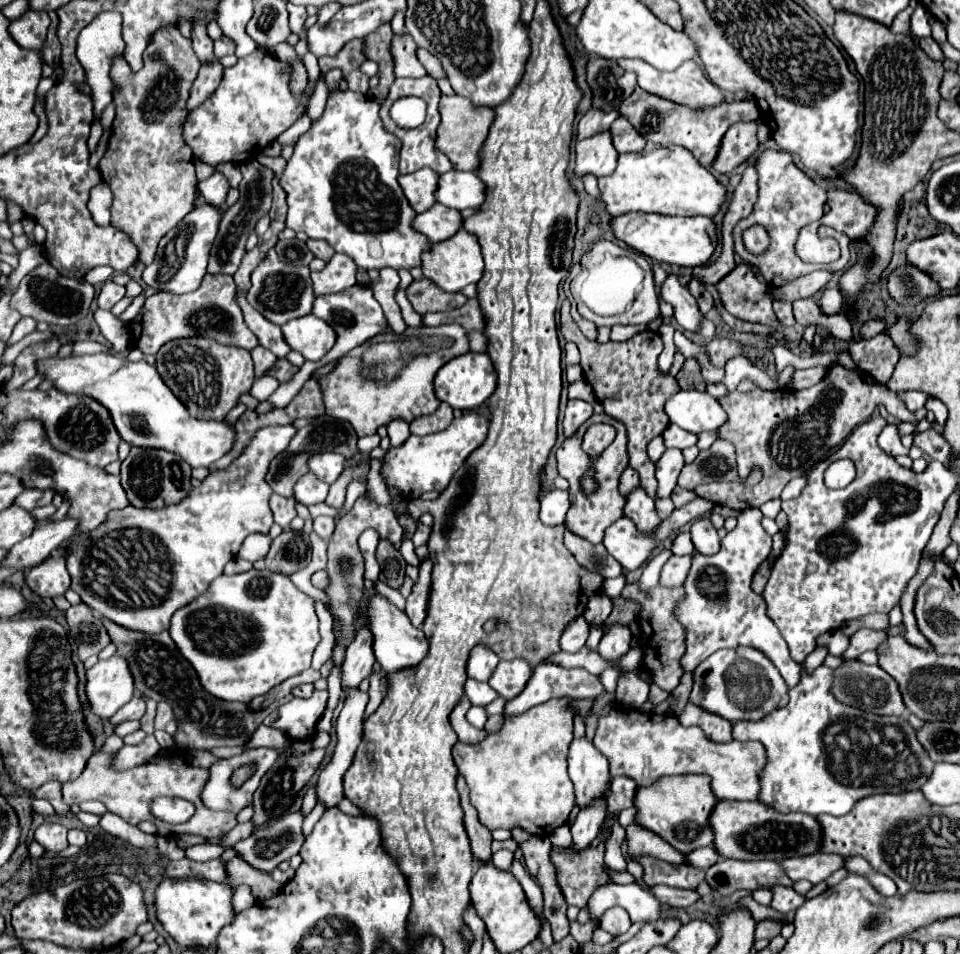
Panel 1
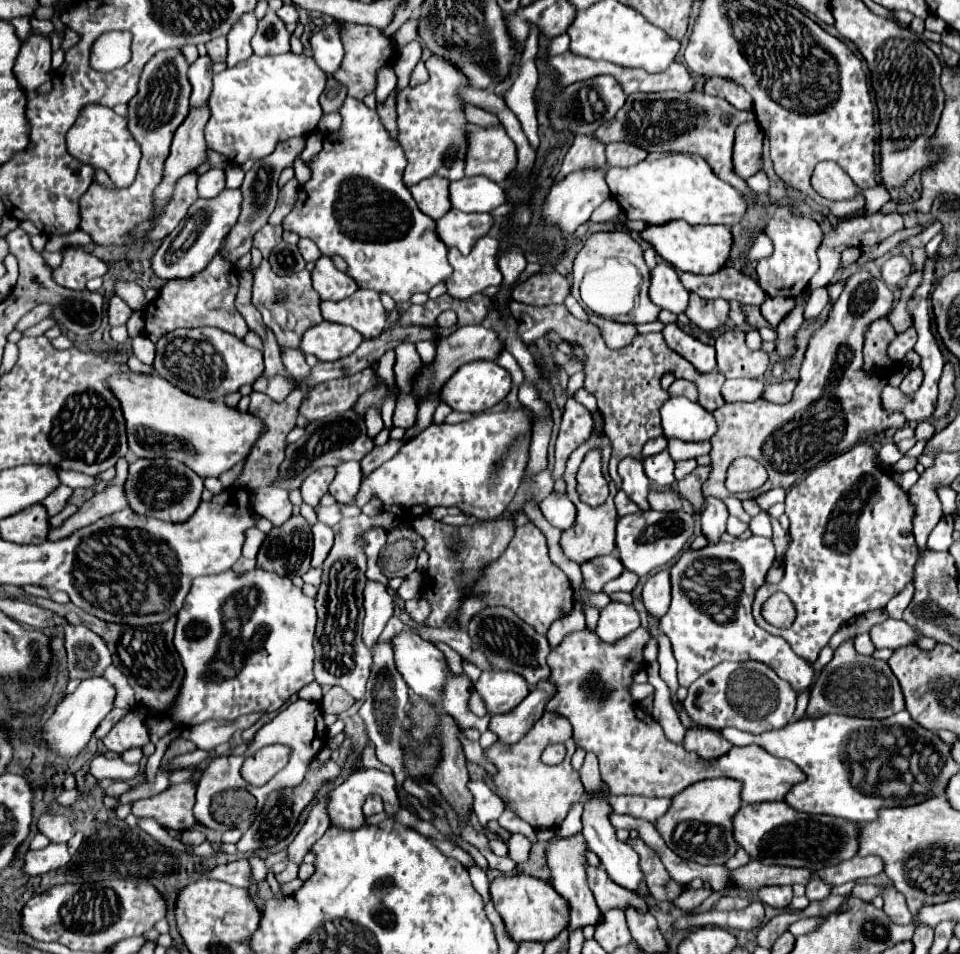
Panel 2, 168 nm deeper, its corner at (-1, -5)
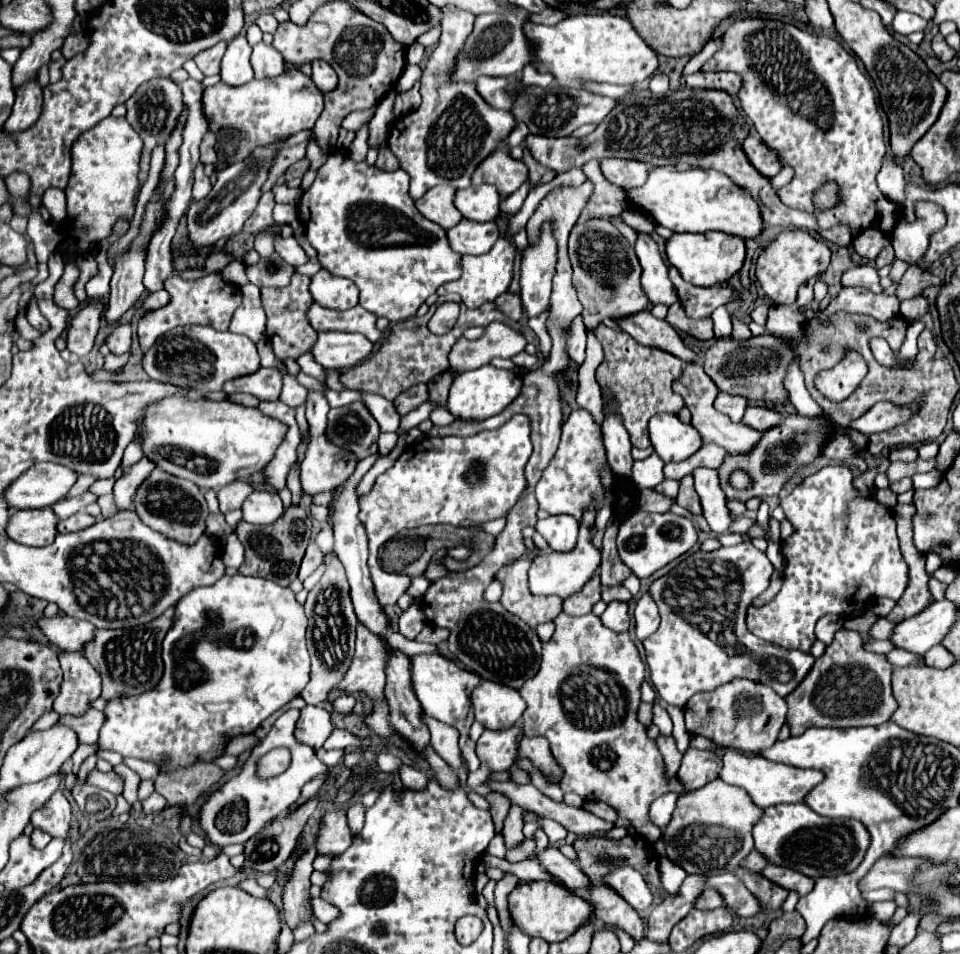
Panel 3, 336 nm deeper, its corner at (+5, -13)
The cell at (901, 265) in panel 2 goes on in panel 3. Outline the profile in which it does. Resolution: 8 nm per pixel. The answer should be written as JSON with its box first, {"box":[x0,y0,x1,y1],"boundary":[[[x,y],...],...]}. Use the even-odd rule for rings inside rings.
{"box":[842,265,882,293],"boundary":[[[860,265],[860,267],[852,267],[850,271],[846,271],[842,275],[842,285],[862,285],[874,293],[882,293],[882,285],[880,285],[880,275],[876,271],[876,267],[872,265]]]}

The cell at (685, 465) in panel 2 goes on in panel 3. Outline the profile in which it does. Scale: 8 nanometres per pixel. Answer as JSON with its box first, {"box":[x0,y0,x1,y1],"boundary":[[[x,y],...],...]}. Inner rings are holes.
{"box":[656,479,680,497],"boundary":[[[664,479],[660,485],[656,485],[656,491],[658,491],[658,493],[662,493],[662,495],[668,495],[668,497],[676,497],[678,487],[680,487],[680,481]]]}

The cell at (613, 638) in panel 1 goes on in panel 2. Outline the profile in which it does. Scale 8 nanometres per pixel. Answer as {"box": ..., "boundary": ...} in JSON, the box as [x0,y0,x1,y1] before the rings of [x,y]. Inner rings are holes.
{"box":[596,601,640,643],"boundary":[[[610,601],[600,611],[600,619],[598,619],[596,633],[604,641],[612,643],[612,641],[628,635],[630,631],[634,631],[638,627],[640,627],[640,617],[638,617],[638,611],[634,609],[634,605]]]}

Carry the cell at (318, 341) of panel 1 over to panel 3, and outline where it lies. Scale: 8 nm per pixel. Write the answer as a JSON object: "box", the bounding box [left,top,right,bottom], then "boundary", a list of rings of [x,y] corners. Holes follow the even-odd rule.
{"box":[310,331,374,369],"boundary":[[[320,331],[316,345],[310,349],[314,361],[326,369],[350,369],[362,363],[374,343],[358,333],[342,333],[342,331]]]}

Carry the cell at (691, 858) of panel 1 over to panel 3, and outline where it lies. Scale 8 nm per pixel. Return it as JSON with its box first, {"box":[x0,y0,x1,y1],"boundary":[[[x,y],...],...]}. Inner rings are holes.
{"box":[742,851,768,873],"boundary":[[[752,851],[752,853],[742,861],[742,867],[748,869],[748,871],[752,871],[752,873],[762,871],[766,865],[768,865],[768,863],[764,861],[764,857],[762,857],[758,851]]]}

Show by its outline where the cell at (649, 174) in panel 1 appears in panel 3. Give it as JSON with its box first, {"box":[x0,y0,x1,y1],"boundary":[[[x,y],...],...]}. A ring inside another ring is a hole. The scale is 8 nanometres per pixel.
{"box":[624,167,762,239],"boundary":[[[674,167],[650,169],[648,181],[634,189],[624,189],[626,201],[646,211],[662,227],[674,233],[706,233],[722,231],[742,239],[756,239],[762,233],[762,219],[756,201],[744,191],[732,185],[732,181],[714,171],[702,167],[686,167],[684,171]]]}

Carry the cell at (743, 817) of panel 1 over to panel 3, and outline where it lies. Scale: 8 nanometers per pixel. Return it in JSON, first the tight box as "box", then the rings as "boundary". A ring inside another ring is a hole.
{"box":[752,803,870,879],"boundary":[[[804,803],[774,805],[764,809],[762,817],[752,827],[754,849],[766,857],[770,865],[800,871],[812,879],[824,875],[852,873],[870,845],[866,827],[854,819],[828,819],[816,815]]]}

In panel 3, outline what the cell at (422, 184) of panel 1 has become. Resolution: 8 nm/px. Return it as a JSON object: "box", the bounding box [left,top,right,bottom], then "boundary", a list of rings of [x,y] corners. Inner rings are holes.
{"box":[416,185,462,229],"boundary":[[[450,185],[432,187],[416,201],[416,209],[428,221],[440,225],[442,229],[450,229],[452,225],[456,225],[462,219],[462,215],[454,207],[454,193],[456,193],[456,189]]]}

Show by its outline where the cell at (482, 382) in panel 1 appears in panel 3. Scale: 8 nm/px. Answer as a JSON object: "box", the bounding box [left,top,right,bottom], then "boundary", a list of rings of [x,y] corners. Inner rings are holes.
{"box":[446,365,522,421],"boundary":[[[486,365],[486,367],[474,369],[474,371],[460,373],[454,379],[446,407],[456,419],[484,421],[492,415],[498,415],[510,401],[514,401],[514,397],[520,393],[520,387],[522,387],[520,375],[514,375],[510,371],[502,371],[502,369],[496,369],[492,365]]]}

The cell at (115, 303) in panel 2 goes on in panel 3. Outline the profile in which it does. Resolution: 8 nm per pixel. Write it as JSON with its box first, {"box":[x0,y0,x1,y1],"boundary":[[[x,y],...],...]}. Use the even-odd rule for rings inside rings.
{"box":[106,325,132,353],"boundary":[[[116,325],[114,331],[106,337],[106,345],[112,353],[126,353],[130,349],[130,337],[132,337],[132,327],[126,325]]]}

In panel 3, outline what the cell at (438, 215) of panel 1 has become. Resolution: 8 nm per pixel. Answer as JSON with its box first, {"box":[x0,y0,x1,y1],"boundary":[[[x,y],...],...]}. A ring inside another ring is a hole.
{"box":[446,219,498,255],"boundary":[[[462,219],[458,225],[448,229],[446,235],[448,235],[448,243],[452,251],[460,255],[482,255],[498,239],[498,227],[494,221],[478,223],[478,221]]]}

